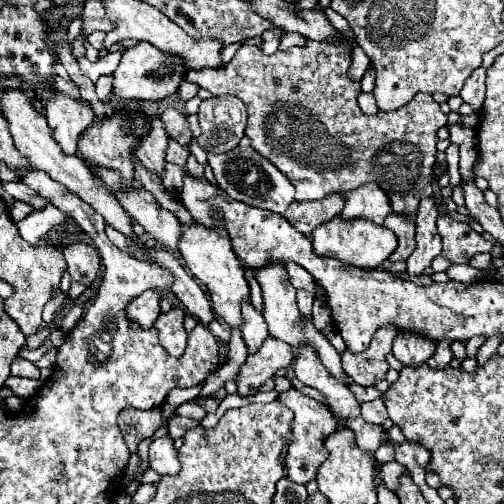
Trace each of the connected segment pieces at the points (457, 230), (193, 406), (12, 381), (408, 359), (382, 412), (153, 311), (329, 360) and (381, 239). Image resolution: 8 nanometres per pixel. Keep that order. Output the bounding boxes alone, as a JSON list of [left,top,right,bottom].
[[439,216,493,264],[175,402,207,420],[5,376,39,399],[393,334,437,366],[361,400,387,426],[127,290,161,328],[255,262,345,382],[311,216,397,270]]

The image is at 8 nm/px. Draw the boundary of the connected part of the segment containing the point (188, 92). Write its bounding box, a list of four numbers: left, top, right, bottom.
[177,82,199,102]

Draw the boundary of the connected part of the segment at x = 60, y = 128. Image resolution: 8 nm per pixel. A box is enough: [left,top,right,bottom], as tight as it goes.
[45,92,95,154]

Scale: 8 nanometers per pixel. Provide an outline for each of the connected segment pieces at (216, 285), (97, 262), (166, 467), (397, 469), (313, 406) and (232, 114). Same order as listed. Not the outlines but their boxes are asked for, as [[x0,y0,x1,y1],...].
[[179,222,249,328],[63,242,101,286],[149,436,181,474],[381,462,405,490],[279,388,337,484],[197,96,247,152]]

